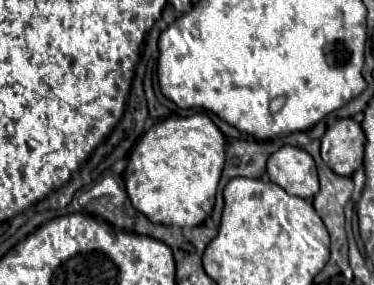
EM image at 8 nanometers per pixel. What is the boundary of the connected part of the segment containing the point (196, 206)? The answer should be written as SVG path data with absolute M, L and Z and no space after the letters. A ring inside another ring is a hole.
M195 114L187 118L169 116L155 126L151 126L139 140L139 144L129 154L129 162L125 168L125 188L131 198L131 204L143 212L151 222L167 224L167 226L199 226L211 214L215 204L215 190L221 178L221 170L225 164L225 136L213 124L207 114Z

